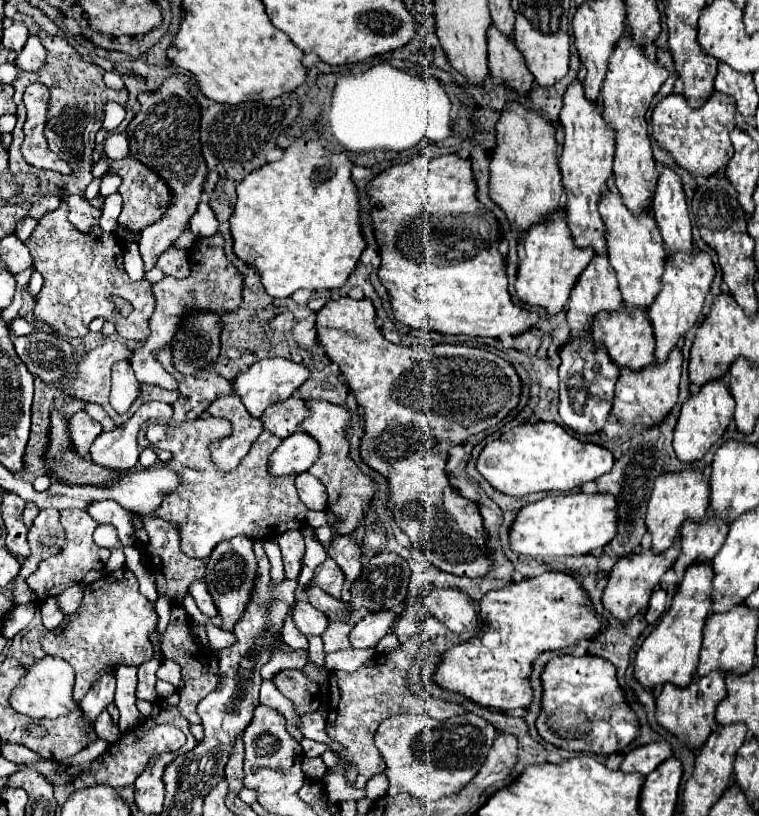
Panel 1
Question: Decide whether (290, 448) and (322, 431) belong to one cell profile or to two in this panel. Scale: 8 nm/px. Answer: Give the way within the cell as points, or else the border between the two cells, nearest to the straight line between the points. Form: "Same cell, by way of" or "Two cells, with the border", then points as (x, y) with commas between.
Two cells, with the border (300, 428), (304, 432), (309, 433), (311, 437), (314, 437), (320, 445), (319, 458), (313, 463), (309, 472)

